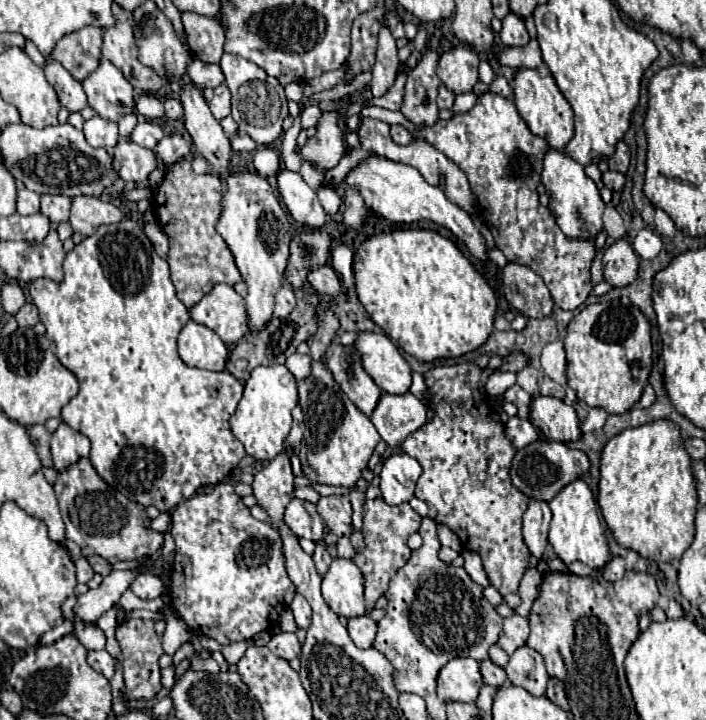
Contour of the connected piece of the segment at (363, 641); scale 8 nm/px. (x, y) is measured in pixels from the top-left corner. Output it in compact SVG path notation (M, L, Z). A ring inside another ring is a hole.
M359 616L357 620L349 620L347 624L349 636L355 642L357 648L371 648L375 642L375 634L377 634L377 624L369 618L369 616Z

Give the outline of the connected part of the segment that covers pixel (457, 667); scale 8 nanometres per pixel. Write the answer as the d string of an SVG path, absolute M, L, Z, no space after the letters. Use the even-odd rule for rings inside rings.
M453 658L449 660L437 676L439 700L475 702L481 688L479 662L473 658Z

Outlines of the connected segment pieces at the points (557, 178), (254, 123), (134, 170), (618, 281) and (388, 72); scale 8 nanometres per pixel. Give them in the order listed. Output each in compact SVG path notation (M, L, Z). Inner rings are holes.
M551 148L543 156L541 182L547 188L547 194L551 196L549 208L557 216L557 224L561 226L561 230L567 236L573 236L573 238L595 240L595 236L603 228L601 216L603 216L603 210L605 210L605 202L601 200L595 182L583 172L583 166L579 162L575 162L573 158L569 158L567 154Z
M229 52L221 58L221 70L225 74L225 84L231 90L231 116L239 124L241 132L249 134L257 144L273 144L283 132L283 118L289 114L283 86L275 78L269 78L257 64Z
M131 140L117 142L113 148L113 162L117 164L119 178L125 182L145 182L159 164L153 150L141 148Z
M619 238L603 254L605 280L615 288L629 286L637 278L637 268L639 268L639 258L625 238Z
M383 24L379 32L379 46L373 66L373 80L371 80L371 92L373 98L381 98L395 82L399 70L399 58L397 58L397 42L391 34L391 30Z

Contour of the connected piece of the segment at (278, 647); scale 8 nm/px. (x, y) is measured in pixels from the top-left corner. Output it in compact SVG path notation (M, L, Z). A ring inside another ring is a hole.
M289 632L275 634L275 636L269 640L267 648L269 648L275 656L279 656L279 658L283 658L283 660L289 660L289 662L301 654L301 642L297 640L295 634L289 634Z

